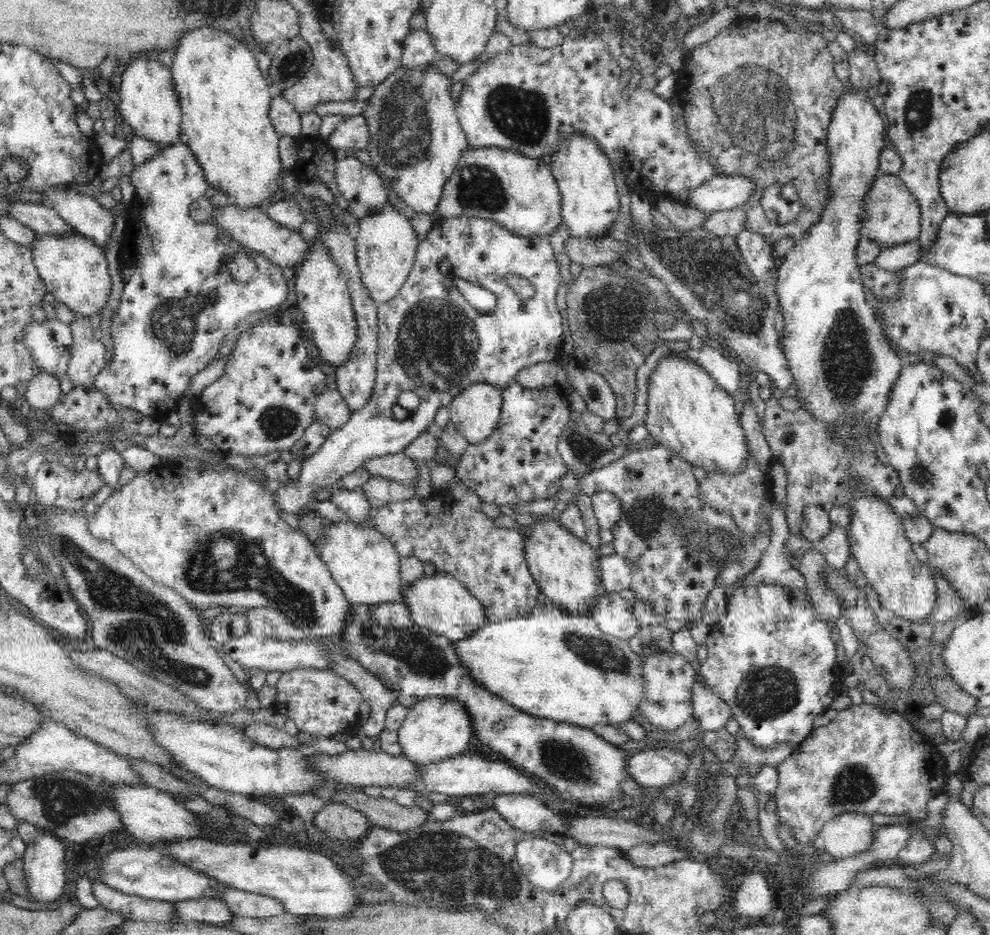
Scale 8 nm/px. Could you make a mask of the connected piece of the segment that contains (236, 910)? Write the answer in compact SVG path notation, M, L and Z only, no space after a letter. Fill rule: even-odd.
M230 888L223 896L230 911L237 917L269 918L286 913L282 901L256 893Z

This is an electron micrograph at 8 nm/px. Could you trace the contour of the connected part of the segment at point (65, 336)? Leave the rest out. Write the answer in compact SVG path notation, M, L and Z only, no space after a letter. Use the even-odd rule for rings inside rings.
M41 316L28 326L24 341L32 349L34 359L42 365L42 372L64 376L74 350L74 335L70 324Z

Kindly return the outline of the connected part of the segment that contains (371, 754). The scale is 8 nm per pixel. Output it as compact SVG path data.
M367 746L344 752L344 754L336 754L336 756L330 756L326 753L320 754L316 758L312 758L312 767L318 769L319 772L325 772L325 776L336 781L336 783L350 784L358 788L374 785L381 788L407 789L408 785L412 784L412 781L416 780L417 777L416 763L408 759L406 755L391 755L383 750L376 752Z

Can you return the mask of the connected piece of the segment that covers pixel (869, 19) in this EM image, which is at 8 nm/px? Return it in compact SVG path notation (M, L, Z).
M837 11L834 12L836 24L844 26L856 32L864 43L864 46L870 44L874 46L878 42L880 34L879 23L874 19L872 13L864 11Z

